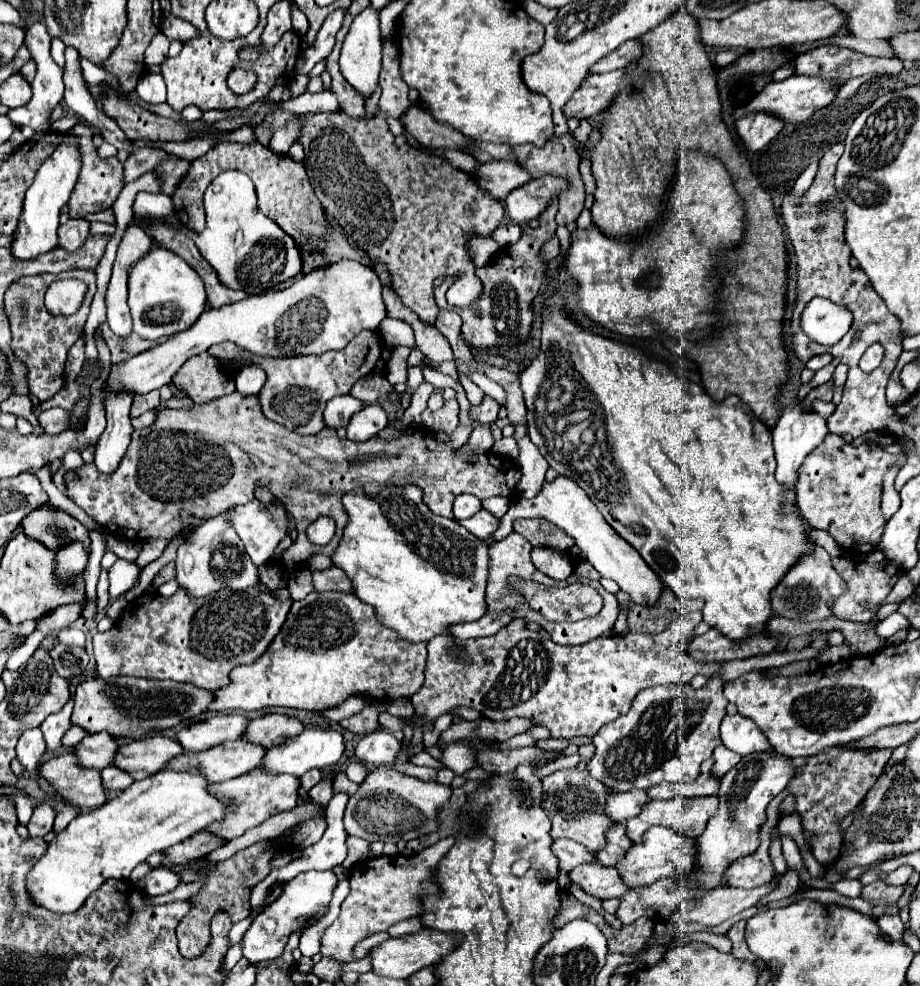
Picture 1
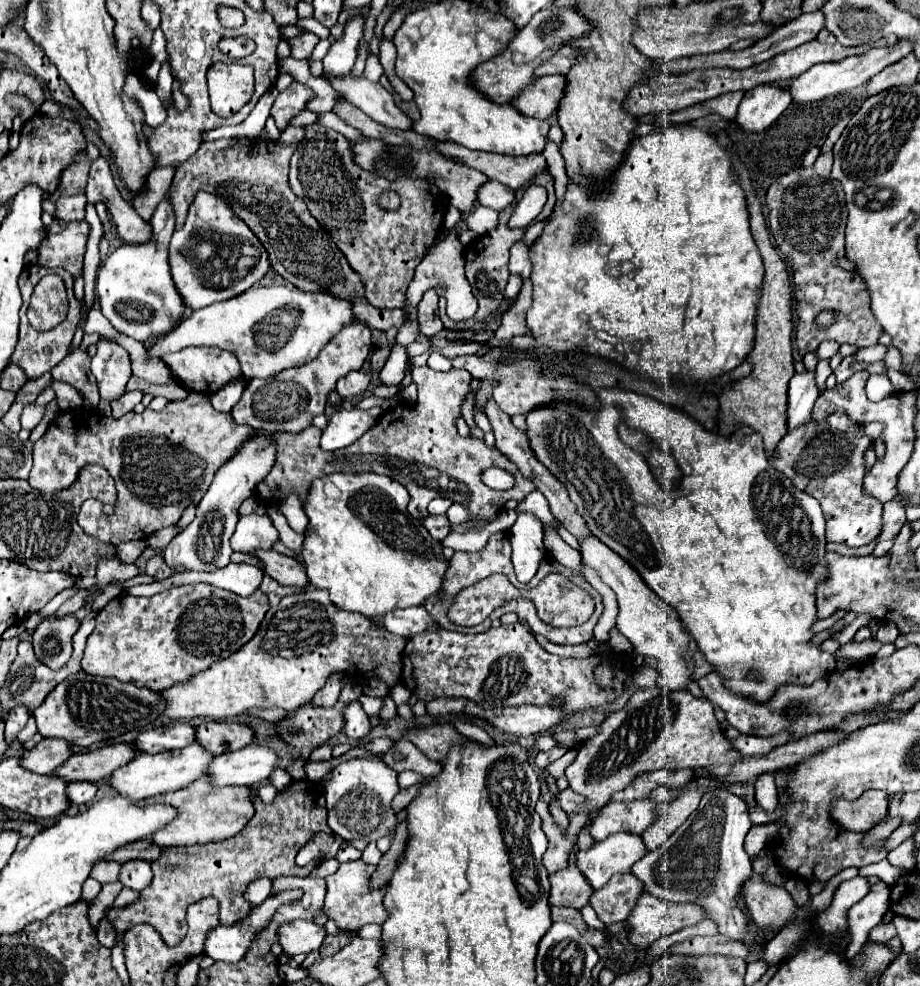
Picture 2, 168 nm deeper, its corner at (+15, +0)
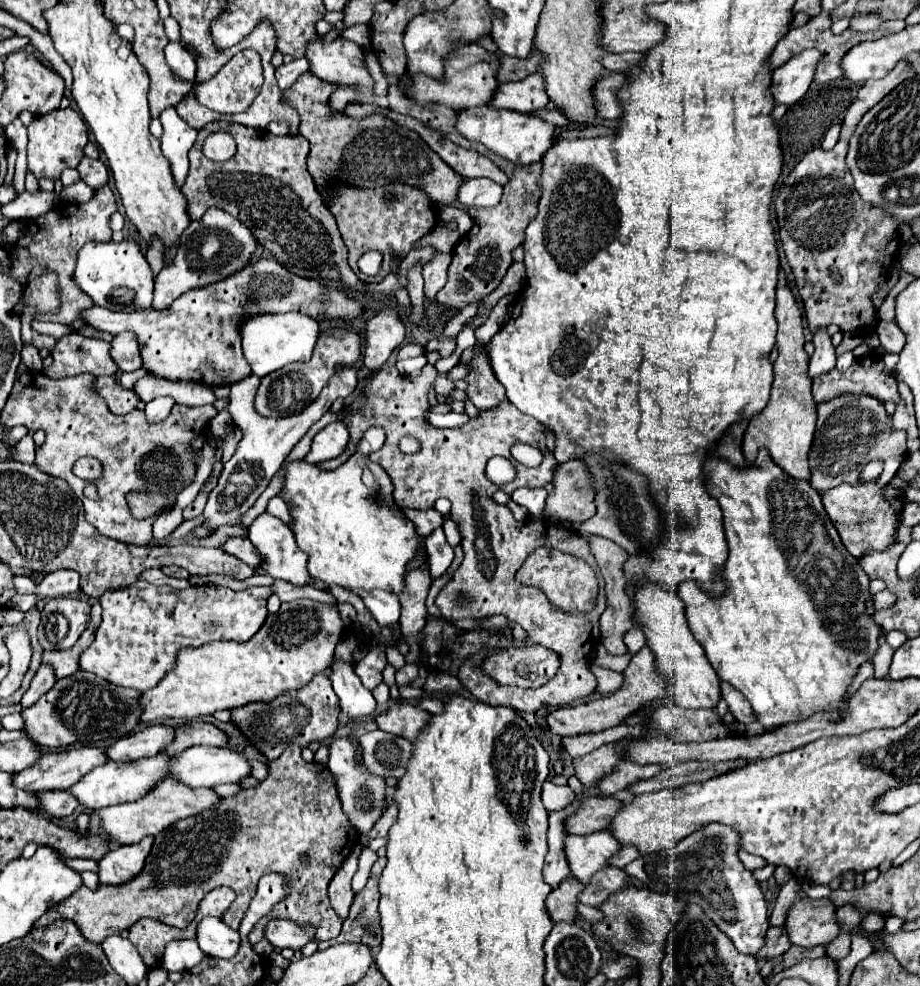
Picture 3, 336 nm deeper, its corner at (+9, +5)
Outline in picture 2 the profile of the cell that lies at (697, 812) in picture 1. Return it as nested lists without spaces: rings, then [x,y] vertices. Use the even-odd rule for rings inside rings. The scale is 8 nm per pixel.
[[[632,800],[632,802],[608,802],[602,806],[600,814],[590,822],[590,836],[594,840],[604,840],[616,832],[636,832],[642,834],[656,818],[652,818],[652,800]]]

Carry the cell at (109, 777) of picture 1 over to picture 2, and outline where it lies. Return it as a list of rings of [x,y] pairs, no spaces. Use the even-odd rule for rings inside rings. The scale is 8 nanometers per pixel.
[[[74,782],[74,784],[68,784],[66,788],[66,796],[68,796],[68,802],[70,804],[76,804],[76,806],[82,806],[86,802],[90,802],[96,794],[96,784],[92,782]]]

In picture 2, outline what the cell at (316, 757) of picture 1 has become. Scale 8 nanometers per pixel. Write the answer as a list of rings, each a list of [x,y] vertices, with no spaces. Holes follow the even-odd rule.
[[[258,744],[214,756],[206,770],[206,780],[212,786],[258,786],[264,784],[276,768],[276,754]]]

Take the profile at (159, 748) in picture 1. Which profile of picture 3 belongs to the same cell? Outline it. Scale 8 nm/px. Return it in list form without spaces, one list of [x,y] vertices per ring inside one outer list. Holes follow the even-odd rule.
[[[84,747],[60,753],[46,753],[42,759],[16,773],[14,785],[28,791],[50,791],[50,789],[70,789],[78,783],[82,775],[90,773],[98,765],[106,763],[106,749]]]

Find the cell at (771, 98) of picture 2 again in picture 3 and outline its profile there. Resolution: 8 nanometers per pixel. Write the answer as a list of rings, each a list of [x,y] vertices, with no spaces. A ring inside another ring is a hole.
[[[806,49],[772,71],[770,93],[774,95],[774,105],[794,105],[808,91],[818,57],[820,51]]]

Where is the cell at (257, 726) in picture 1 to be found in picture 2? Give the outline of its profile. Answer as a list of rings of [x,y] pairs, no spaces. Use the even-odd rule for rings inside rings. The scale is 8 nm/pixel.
[[[206,722],[194,732],[194,742],[212,754],[224,754],[240,750],[254,740],[254,732],[242,724],[228,722]]]

